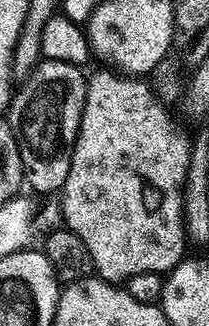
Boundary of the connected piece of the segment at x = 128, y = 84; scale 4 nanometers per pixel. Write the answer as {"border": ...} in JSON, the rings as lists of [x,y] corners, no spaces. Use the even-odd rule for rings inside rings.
{"border":[[[110,70],[89,73],[80,130],[60,199],[65,227],[72,229],[80,242],[88,246],[98,279],[125,282],[132,274],[169,273],[187,255],[182,200],[190,166],[192,136],[166,109],[167,101],[147,81],[147,85],[142,81],[145,79]]]}

